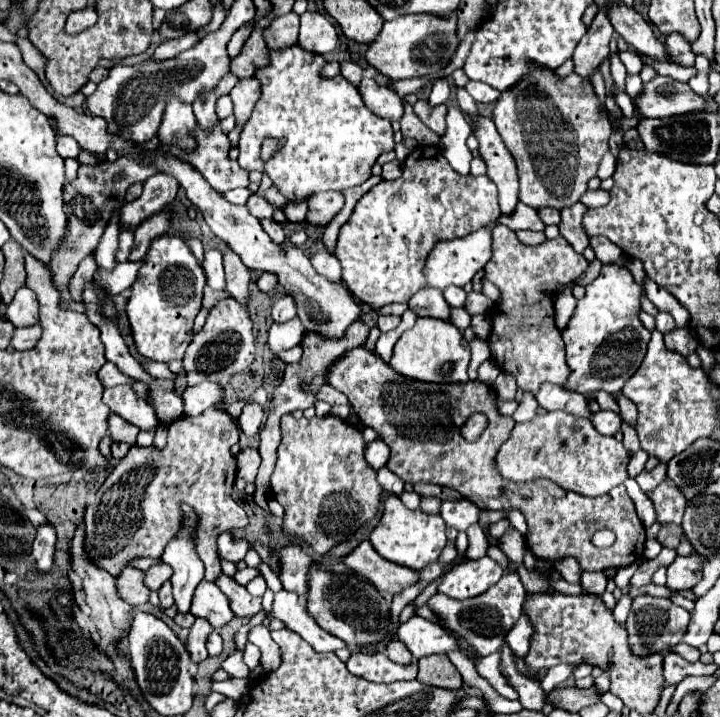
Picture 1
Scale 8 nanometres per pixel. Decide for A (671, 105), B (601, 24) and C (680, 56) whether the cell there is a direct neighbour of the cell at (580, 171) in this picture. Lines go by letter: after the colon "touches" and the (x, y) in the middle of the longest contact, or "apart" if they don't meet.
A: apart
B: touches (581, 75)
C: apart

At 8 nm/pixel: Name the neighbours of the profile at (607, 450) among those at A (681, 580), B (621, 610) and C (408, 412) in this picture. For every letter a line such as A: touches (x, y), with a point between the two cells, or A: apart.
A: apart
B: apart
C: touches (542, 477)

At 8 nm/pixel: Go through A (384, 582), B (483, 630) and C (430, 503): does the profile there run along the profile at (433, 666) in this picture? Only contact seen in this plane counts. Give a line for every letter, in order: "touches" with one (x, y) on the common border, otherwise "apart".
A: apart
B: apart
C: apart

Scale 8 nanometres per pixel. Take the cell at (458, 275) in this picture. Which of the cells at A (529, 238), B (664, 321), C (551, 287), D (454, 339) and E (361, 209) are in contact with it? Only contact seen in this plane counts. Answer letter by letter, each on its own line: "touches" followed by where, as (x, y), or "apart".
A: apart
B: apart
C: touches (491, 250)
D: apart
E: touches (439, 241)

